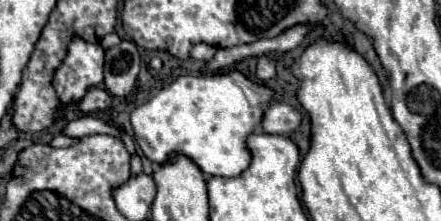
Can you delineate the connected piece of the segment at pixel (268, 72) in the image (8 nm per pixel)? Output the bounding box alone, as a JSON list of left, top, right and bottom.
[257,57,275,83]

